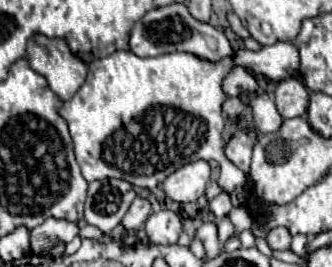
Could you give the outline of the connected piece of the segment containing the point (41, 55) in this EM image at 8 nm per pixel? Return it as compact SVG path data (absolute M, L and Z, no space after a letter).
M41 35L31 37L27 61L47 79L51 91L61 101L73 97L87 77L87 65L67 49L63 39L47 39Z

